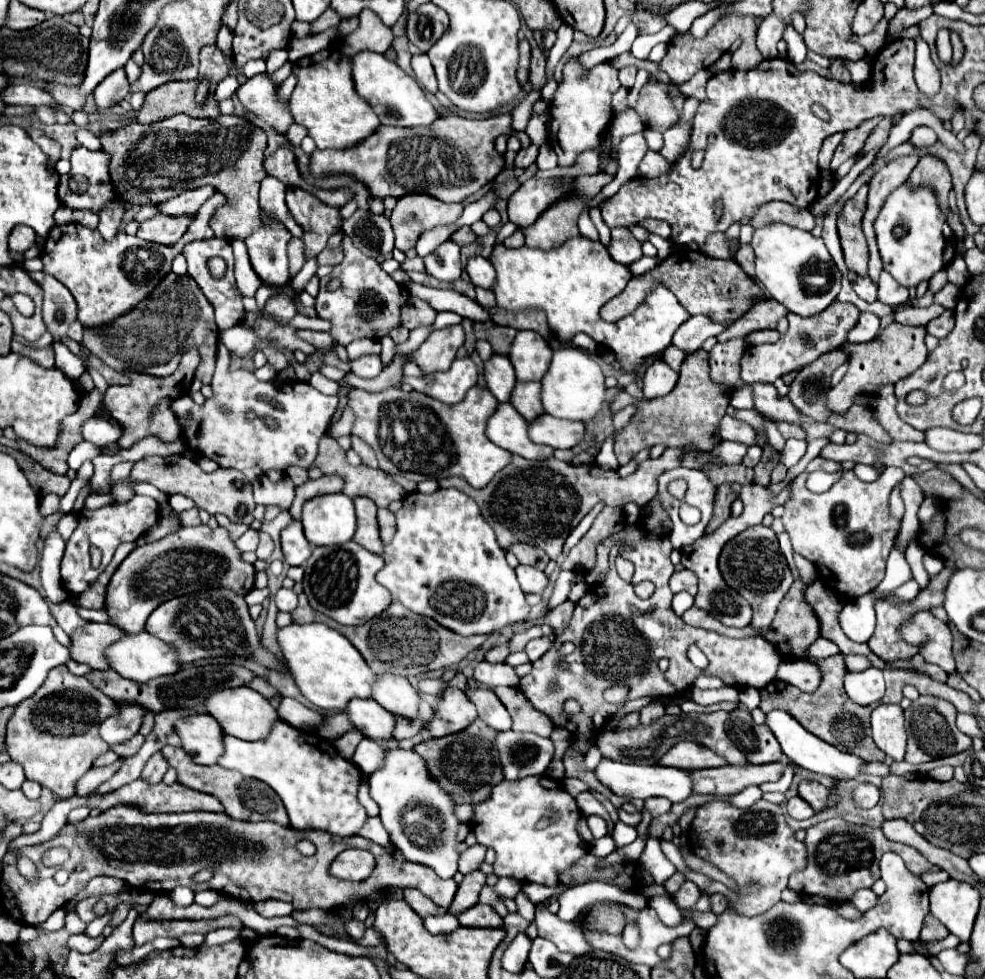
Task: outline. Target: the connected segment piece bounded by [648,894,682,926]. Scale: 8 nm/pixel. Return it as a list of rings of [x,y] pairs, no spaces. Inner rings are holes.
[[[667,894],[667,896],[649,897],[648,905],[663,916],[661,920],[663,920],[667,926],[677,926],[682,920],[681,912],[678,907],[671,902],[671,896],[669,896],[669,894]],[[669,914],[671,914],[671,918],[669,918]]]

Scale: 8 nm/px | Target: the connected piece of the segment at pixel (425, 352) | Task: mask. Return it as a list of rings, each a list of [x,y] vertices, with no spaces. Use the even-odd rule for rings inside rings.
[[[449,326],[433,330],[429,338],[411,354],[411,362],[417,364],[425,374],[447,370],[455,360],[455,352],[463,346],[465,334],[461,326]]]

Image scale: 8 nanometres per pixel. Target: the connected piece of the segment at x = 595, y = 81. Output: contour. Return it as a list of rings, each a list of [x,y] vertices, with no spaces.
[[[571,58],[563,70],[563,82],[559,84],[555,98],[551,102],[551,118],[559,122],[559,130],[555,140],[551,142],[557,156],[559,166],[571,166],[577,154],[595,148],[601,142],[605,128],[609,126],[613,112],[611,112],[611,96],[619,90],[617,70],[609,64],[599,64],[585,72],[579,66],[579,60]]]

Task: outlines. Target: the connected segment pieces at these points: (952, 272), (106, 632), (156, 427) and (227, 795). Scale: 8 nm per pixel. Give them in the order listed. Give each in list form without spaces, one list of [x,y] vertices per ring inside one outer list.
[[[956,256],[955,260],[947,266],[946,271],[948,274],[948,281],[955,286],[962,287],[966,284],[966,278],[963,277],[963,269],[967,271],[966,265],[963,260],[962,256]]]
[[[87,622],[85,626],[77,628],[71,634],[71,658],[87,664],[93,670],[107,670],[109,664],[105,662],[105,648],[117,642],[123,636],[123,630],[115,628],[113,624],[97,624]]]
[[[195,348],[185,352],[185,358],[181,360],[179,368],[165,378],[155,378],[155,376],[147,376],[147,374],[131,374],[131,384],[125,388],[109,388],[105,394],[105,406],[109,408],[111,416],[115,420],[119,420],[119,424],[123,426],[123,436],[119,438],[119,446],[121,448],[131,448],[135,442],[139,442],[145,436],[159,436],[165,442],[173,442],[175,438],[181,436],[181,430],[177,426],[177,418],[171,410],[171,402],[175,398],[181,398],[189,392],[189,386],[193,382],[193,374],[195,368],[199,366],[199,352]]]
[[[165,746],[161,750],[163,758],[169,762],[171,768],[177,770],[177,782],[191,788],[191,790],[199,790],[205,794],[211,794],[215,798],[219,798],[219,802],[225,806],[225,812],[235,818],[235,820],[243,820],[243,822],[261,822],[261,820],[271,820],[277,822],[281,826],[289,826],[289,816],[285,812],[285,806],[281,802],[281,798],[271,790],[271,786],[267,786],[265,782],[247,778],[235,770],[227,770],[221,768],[219,764],[215,766],[199,766],[195,762],[191,762],[191,758],[183,752],[183,748],[173,748],[173,746]]]

